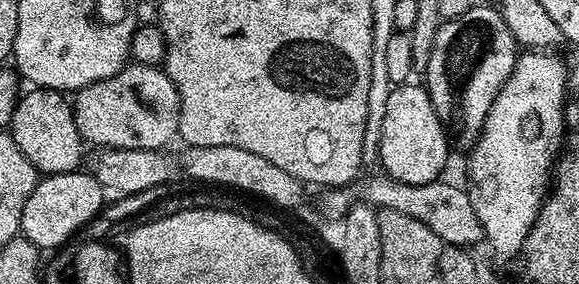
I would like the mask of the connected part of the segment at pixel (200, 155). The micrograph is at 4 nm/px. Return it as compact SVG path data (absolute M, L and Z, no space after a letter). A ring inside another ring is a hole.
M235 146L188 147L185 151L187 152L183 156L183 166L195 180L211 182L213 184L210 185L235 192L245 192L243 194L247 196L259 196L274 202L271 204L281 210L295 208L303 200L303 182L293 178L273 162L266 161L259 154Z

